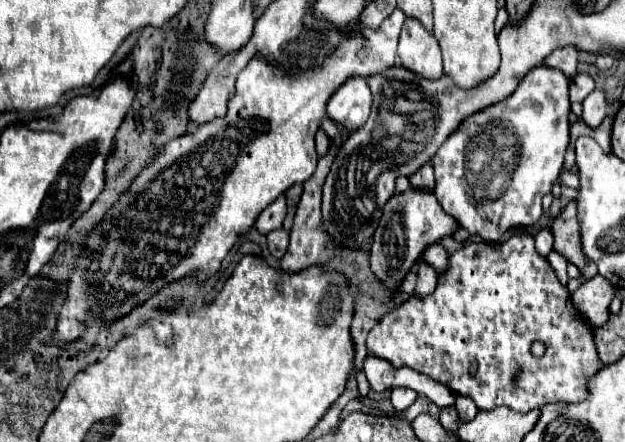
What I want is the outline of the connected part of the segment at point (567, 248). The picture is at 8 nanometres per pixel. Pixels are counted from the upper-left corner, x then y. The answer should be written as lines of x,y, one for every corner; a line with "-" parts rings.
575,201
567,203
561,213
549,225
553,233
553,251
561,253
569,263
573,263
585,279
597,275
597,265
593,265
581,251
579,243
579,223
577,223
577,205

